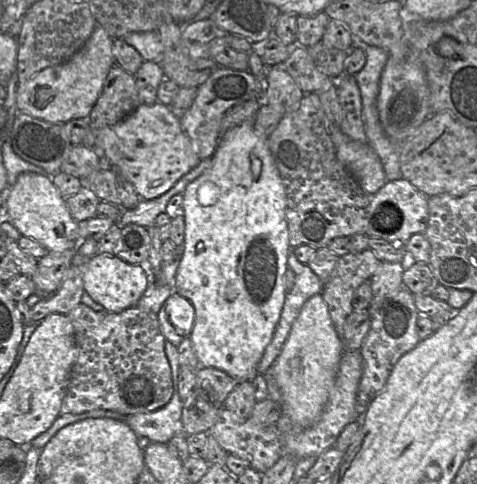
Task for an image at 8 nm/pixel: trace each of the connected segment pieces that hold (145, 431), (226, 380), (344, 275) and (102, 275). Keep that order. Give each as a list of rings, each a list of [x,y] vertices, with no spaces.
[[[166,340],[165,353],[172,371],[173,395],[171,400],[156,411],[125,417],[124,422],[140,438],[141,442],[167,444],[175,435],[183,434],[183,402],[178,389],[180,363],[177,347]]]
[[[199,367],[196,370],[196,387],[204,389],[212,403],[221,404],[236,388],[239,381],[217,368]]]
[[[369,248],[360,253],[348,253],[339,258],[331,277],[324,284],[321,295],[341,340],[346,321],[353,312],[352,300],[356,290],[382,263]]]
[[[97,254],[84,265],[84,291],[111,313],[119,313],[136,306],[150,282],[151,276],[144,267],[129,264],[117,255]]]

